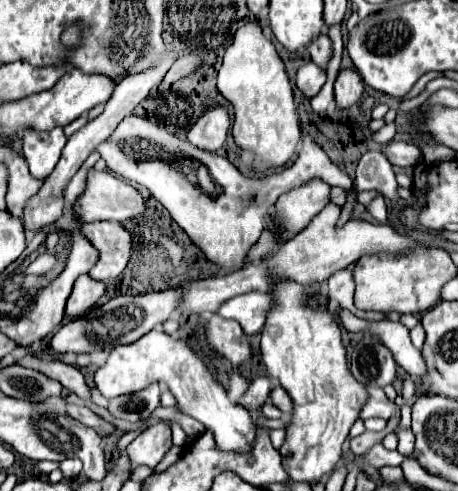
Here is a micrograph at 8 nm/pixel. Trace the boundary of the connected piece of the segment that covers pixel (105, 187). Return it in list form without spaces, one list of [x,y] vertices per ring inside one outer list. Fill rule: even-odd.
[[[89,168],[87,186],[73,206],[73,212],[75,212],[75,218],[79,220],[79,224],[87,224],[87,222],[95,222],[95,220],[125,222],[129,218],[139,216],[143,210],[145,210],[145,200],[133,186],[111,176],[109,172],[97,172],[95,168]]]

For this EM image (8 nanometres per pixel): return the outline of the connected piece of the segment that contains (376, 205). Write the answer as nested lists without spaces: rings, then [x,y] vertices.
[[[383,196],[376,197],[366,209],[370,209],[371,215],[380,223],[385,223],[387,220],[387,206]]]

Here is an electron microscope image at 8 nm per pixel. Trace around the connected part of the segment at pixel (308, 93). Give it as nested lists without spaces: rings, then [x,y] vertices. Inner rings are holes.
[[[307,62],[303,64],[299,70],[297,70],[297,88],[303,92],[305,98],[313,98],[315,94],[319,94],[319,90],[323,88],[325,84],[325,70],[319,68],[317,64],[313,62]]]

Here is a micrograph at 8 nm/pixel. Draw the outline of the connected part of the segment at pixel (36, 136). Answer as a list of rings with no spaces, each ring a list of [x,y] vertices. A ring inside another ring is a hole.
[[[55,128],[51,132],[23,130],[21,136],[23,136],[23,158],[29,164],[31,176],[45,180],[57,166],[61,150],[67,142],[63,128]]]

